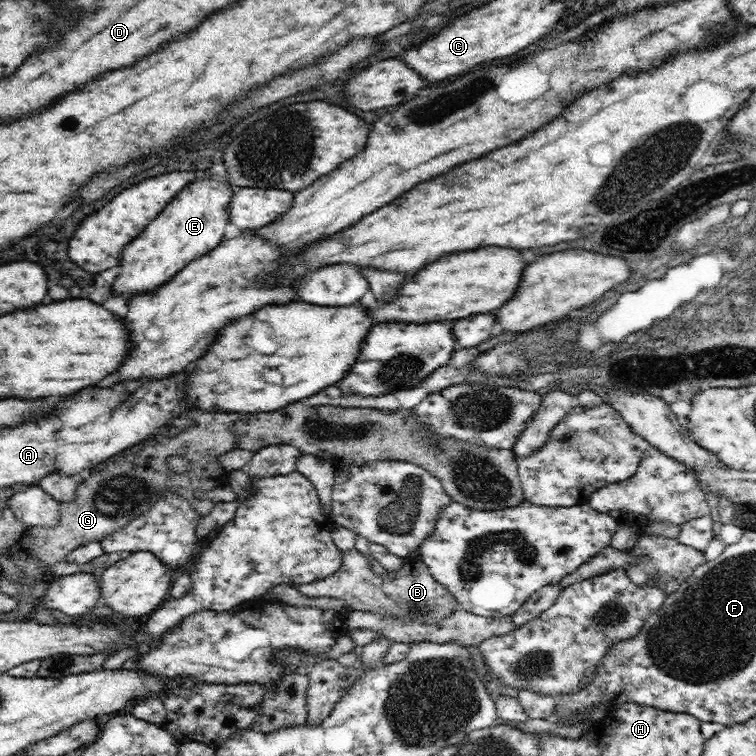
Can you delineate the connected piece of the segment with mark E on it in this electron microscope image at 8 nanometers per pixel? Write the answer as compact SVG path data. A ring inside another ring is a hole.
M208 174L202 178L196 178L196 182L190 182L188 188L180 190L176 198L158 214L156 220L152 220L144 234L134 238L122 252L122 272L114 282L114 294L132 298L138 292L154 290L156 286L172 280L180 268L184 268L188 262L208 254L214 250L222 238L224 228L228 224L228 204L232 198L232 188L228 184L216 182Z

